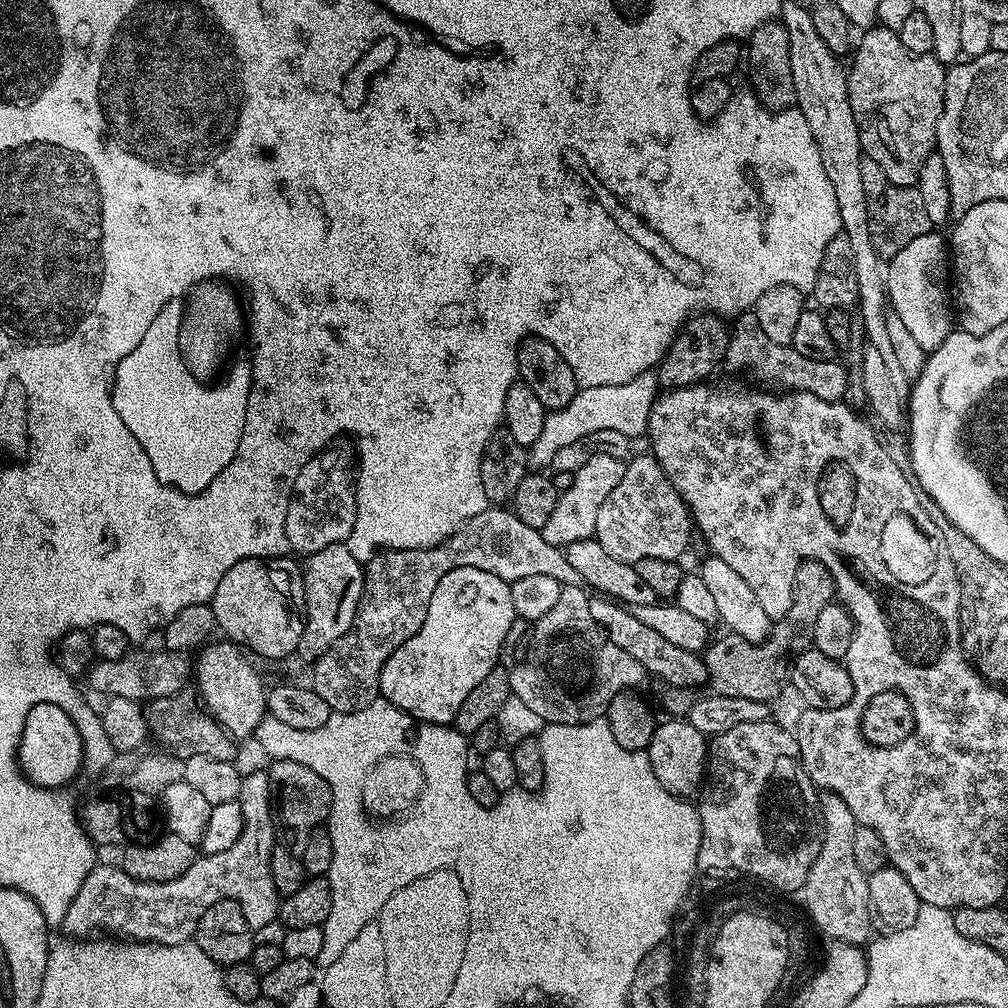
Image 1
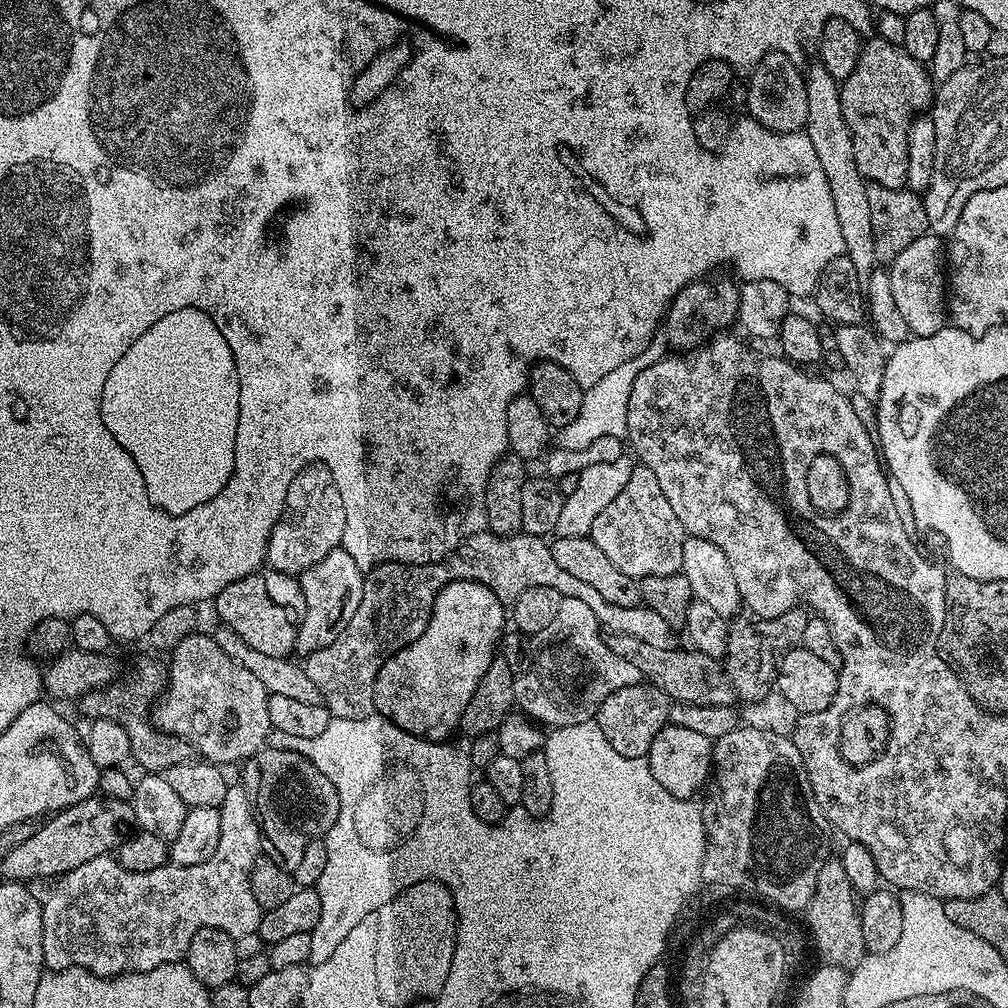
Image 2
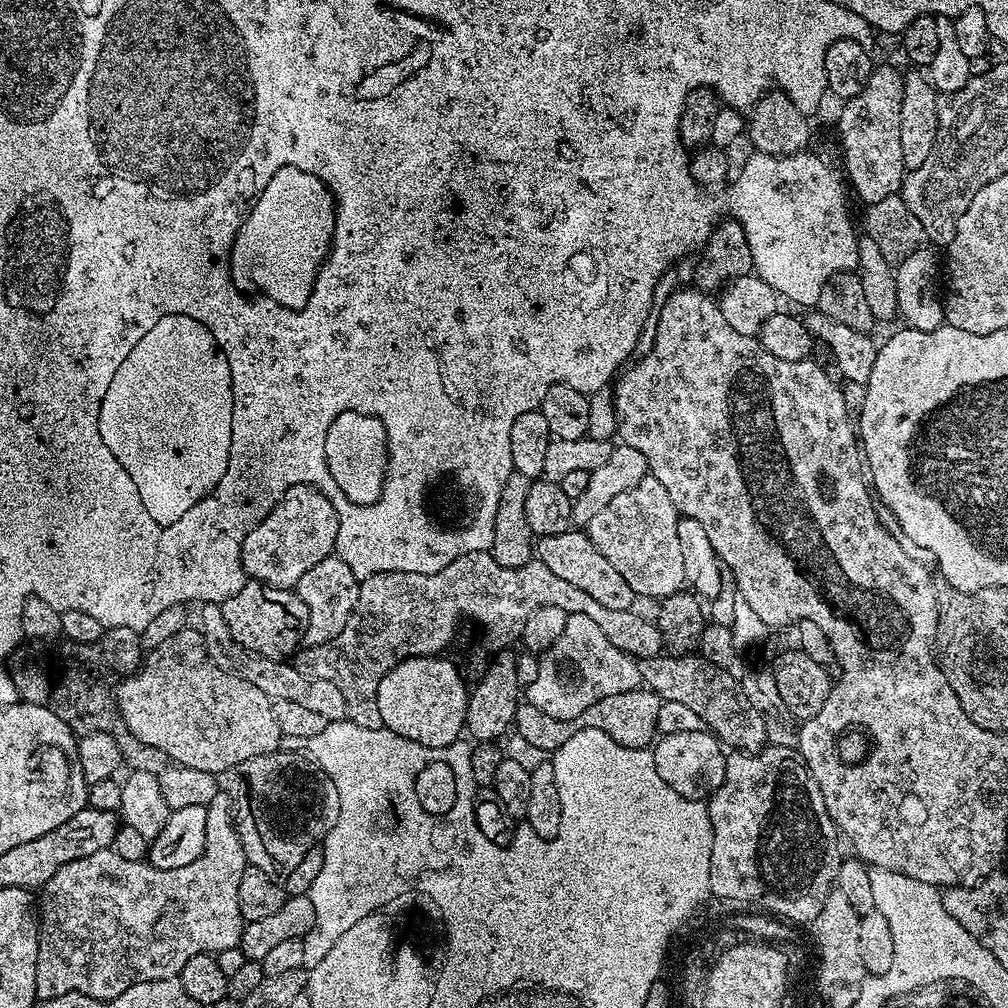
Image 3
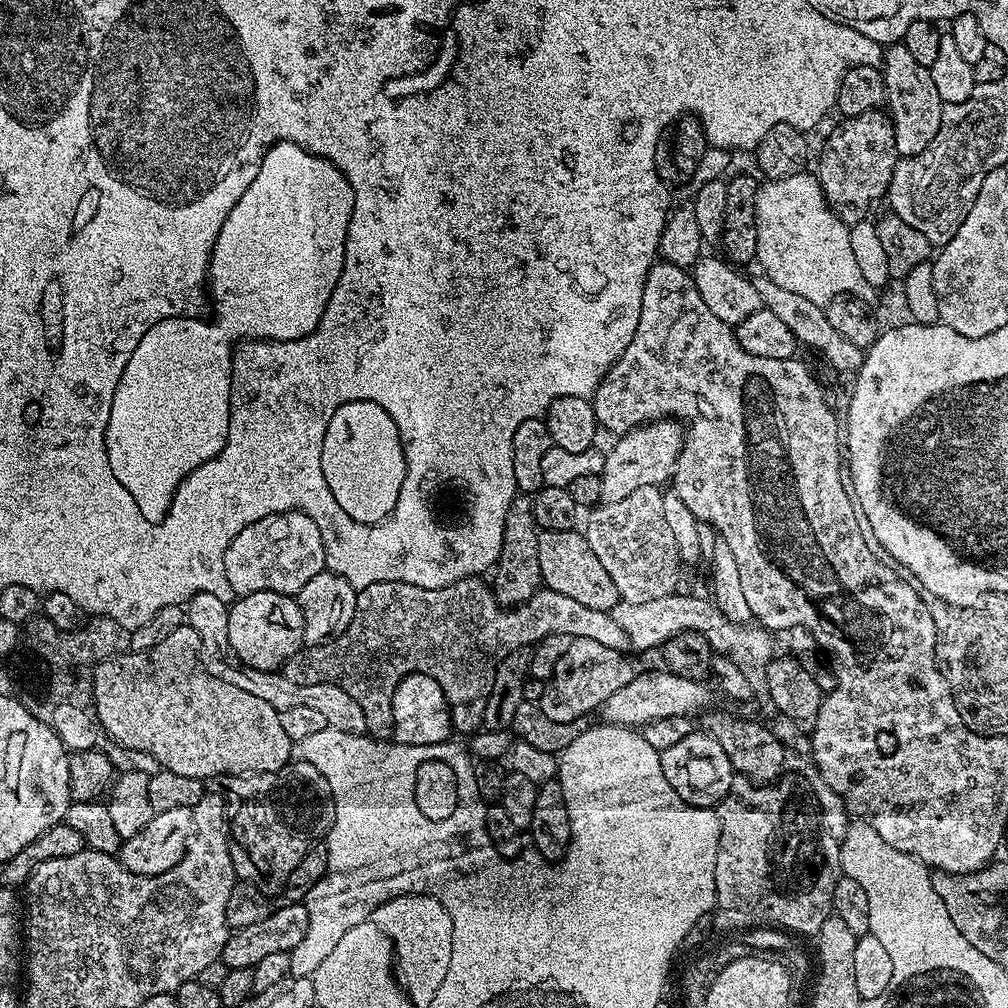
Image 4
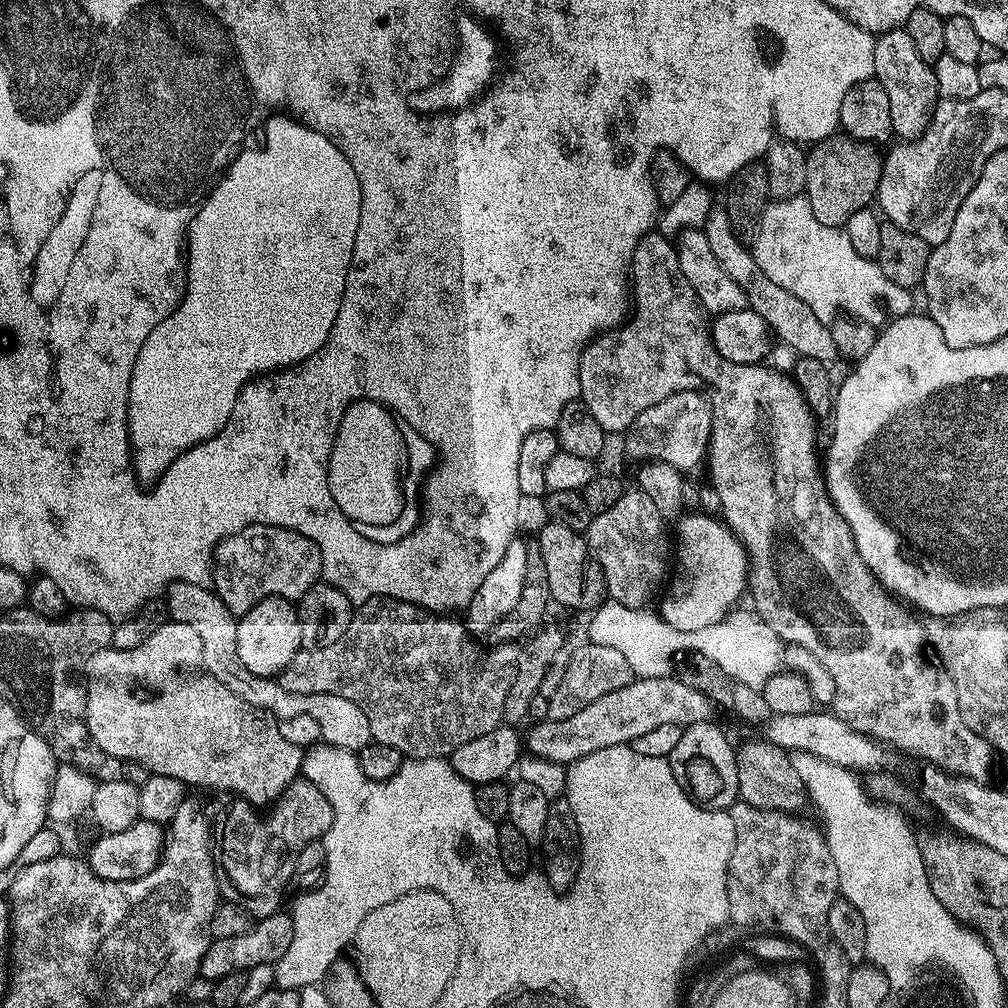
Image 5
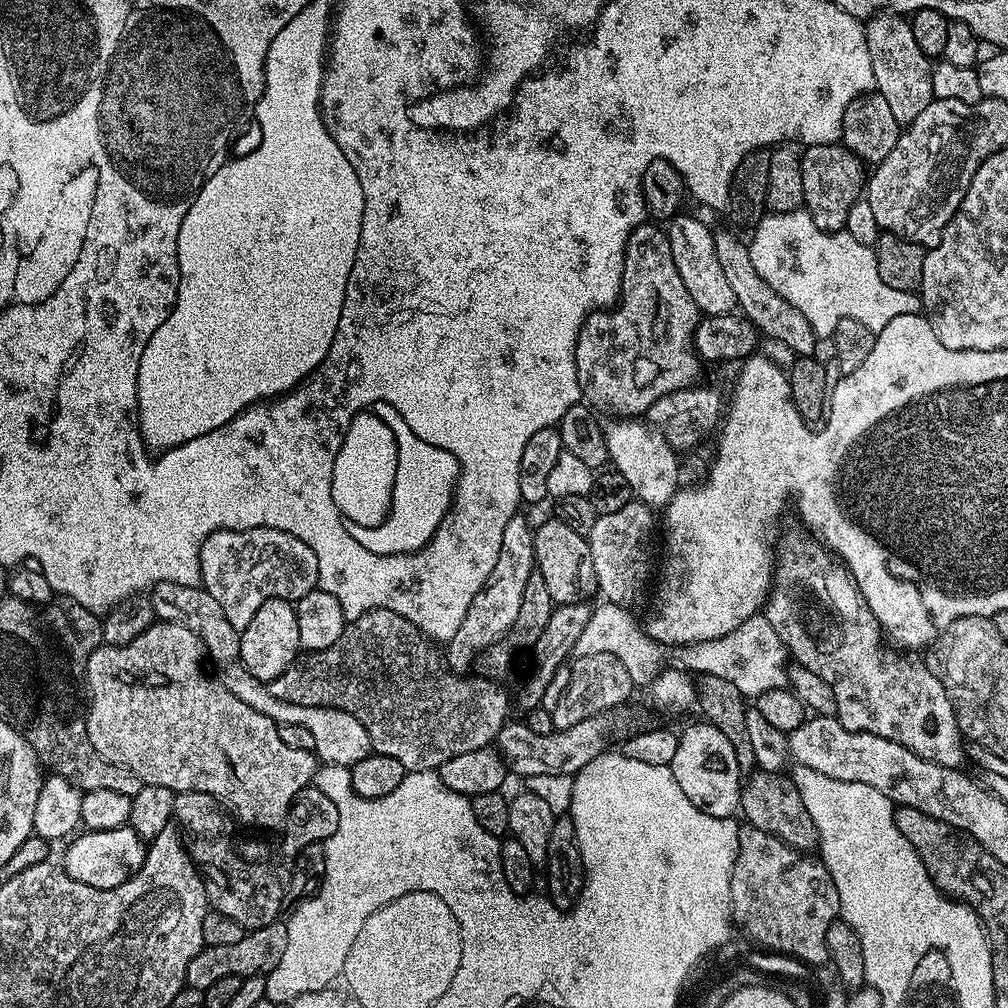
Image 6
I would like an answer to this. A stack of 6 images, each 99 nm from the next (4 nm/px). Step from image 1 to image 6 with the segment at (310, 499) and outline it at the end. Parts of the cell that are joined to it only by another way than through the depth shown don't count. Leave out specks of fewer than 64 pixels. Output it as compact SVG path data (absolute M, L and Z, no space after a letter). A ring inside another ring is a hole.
M242 528L240 531L226 530L210 534L200 547L200 582L202 587L222 606L222 614L230 621L230 626L243 630L250 626L250 618L254 618L254 610L267 600L286 600L295 602L310 594L320 583L318 558L314 558L314 550L302 542L302 538L294 538L292 532L283 532L277 528Z

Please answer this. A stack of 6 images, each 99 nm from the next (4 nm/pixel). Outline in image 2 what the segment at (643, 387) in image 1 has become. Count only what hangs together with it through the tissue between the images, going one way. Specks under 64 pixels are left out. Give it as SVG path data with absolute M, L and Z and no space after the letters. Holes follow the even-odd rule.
M656 346L648 347L645 352L638 354L630 362L622 362L618 370L606 374L602 382L594 382L584 390L582 398L582 414L570 422L570 426L559 429L555 433L554 440L557 445L566 450L586 450L590 442L597 441L598 438L618 438L624 440L628 434L628 411L630 410L630 390L634 390L634 382L638 376L654 362L662 359L662 352L656 349Z

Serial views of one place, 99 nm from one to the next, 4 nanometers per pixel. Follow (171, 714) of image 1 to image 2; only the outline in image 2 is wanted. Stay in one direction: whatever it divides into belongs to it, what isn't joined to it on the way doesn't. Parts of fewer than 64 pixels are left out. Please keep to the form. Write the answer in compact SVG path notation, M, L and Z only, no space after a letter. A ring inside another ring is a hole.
M142 656L135 662L134 672L129 676L128 682L126 680L117 681L108 685L107 688L101 688L97 692L89 693L82 700L89 719L116 721L127 731L131 744L131 757L148 774L167 773L172 766L178 766L182 762L190 761L196 754L195 748L191 744L161 731L150 721L152 710L150 693L157 695L163 691L164 677L167 677L167 675L168 665L163 659L160 661L154 660L150 656Z

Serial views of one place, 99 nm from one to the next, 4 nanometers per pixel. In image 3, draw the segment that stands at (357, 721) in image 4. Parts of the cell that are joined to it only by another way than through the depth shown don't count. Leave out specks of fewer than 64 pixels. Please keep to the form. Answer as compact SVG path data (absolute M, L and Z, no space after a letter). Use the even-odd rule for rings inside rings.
M200 604L200 621L198 627L204 645L208 651L208 657L222 670L234 674L238 678L246 678L262 694L266 694L273 700L282 702L299 702L302 706L307 706L310 710L322 714L322 718L327 720L347 720L346 698L342 698L342 690L334 686L334 682L326 682L326 678L310 678L306 674L298 674L298 670L287 659L272 660L268 656L260 656L248 648L243 648L230 634L230 626L226 626L226 618L222 614L218 604Z

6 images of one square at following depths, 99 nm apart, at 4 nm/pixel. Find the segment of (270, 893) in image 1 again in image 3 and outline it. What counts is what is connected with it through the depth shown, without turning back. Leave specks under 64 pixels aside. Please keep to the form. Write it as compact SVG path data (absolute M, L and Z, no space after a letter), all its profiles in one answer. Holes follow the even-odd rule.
M219 792L208 804L206 816L205 849L196 861L178 869L156 869L148 862L136 863L120 858L111 847L98 850L96 854L78 858L76 861L63 865L47 880L38 896L38 923L40 925L40 945L38 946L38 966L36 967L36 999L53 1000L59 996L71 996L77 992L86 994L95 1000L113 1000L130 986L138 982L154 982L155 980L171 980L179 977L182 966L190 962L190 958L205 954L217 954L227 948L235 948L240 943L240 935L245 926L244 915L238 902L238 882L242 882L242 870L249 867L248 856L240 841L240 833L236 830L236 821L232 818L232 804L224 792Z

